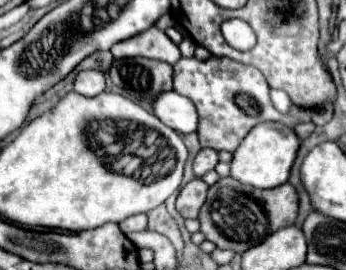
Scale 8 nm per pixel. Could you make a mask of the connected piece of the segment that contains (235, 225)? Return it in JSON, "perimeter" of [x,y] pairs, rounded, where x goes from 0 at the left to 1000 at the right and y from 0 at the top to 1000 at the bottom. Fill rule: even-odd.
{"perimeter":[[[636,659],[601,704],[601,741],[578,778],[578,830],[584,867],[618,896],[630,919],[711,933],[717,919],[763,896],[792,852],[815,837],[844,837],[861,800],[861,711],[855,696],[827,674],[792,704],[746,704],[734,689],[699,681],[676,659]]]}

